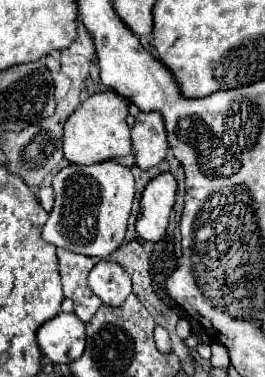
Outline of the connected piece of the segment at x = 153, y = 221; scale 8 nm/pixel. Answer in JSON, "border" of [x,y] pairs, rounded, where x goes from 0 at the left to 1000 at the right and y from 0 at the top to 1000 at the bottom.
{"border":[[[608,459],[555,485],[532,523],[532,576],[509,592],[517,623],[540,639],[600,639],[623,623],[660,512],[668,480],[645,459]]]}

